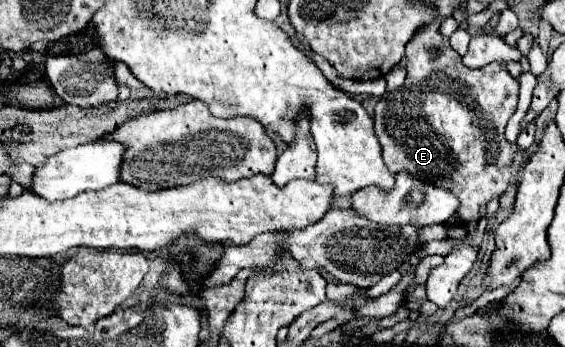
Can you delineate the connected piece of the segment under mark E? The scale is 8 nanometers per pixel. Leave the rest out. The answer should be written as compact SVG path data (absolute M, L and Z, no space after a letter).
M440 21L430 23L408 43L406 81L402 87L380 97L374 107L374 123L388 171L392 175L406 171L414 179L454 193L460 199L460 207L454 213L452 225L464 227L472 221L480 221L482 205L488 205L492 199L500 199L506 193L508 185L518 181L518 173L528 159L528 151L518 149L518 145L506 141L504 137L506 123L516 111L516 79L504 67L464 67L460 55L450 47L448 39L438 33L438 27Z

